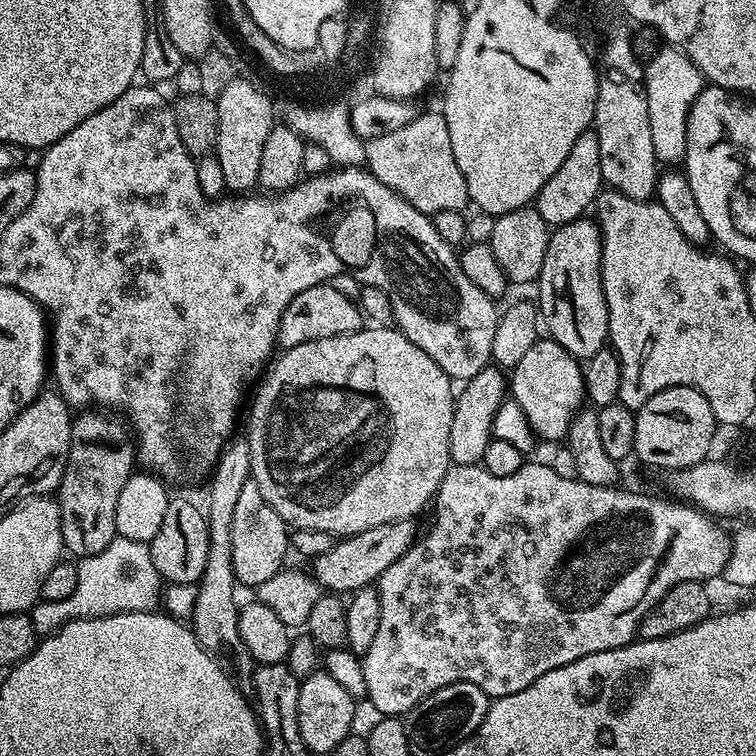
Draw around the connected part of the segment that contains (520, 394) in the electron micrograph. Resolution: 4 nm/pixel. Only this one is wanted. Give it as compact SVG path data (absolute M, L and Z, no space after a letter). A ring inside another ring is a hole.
M538 338L529 352L510 372L511 399L522 406L533 433L544 440L563 441L568 434L570 422L585 403L584 369L581 361L551 338Z

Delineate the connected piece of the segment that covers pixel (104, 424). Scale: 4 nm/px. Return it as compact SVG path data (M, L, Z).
M84 410L79 413L72 421L72 449L68 455L68 464L64 467L64 473L60 479L60 487L58 489L58 499L60 502L60 517L62 518L62 542L65 549L69 553L73 552L76 558L81 556L89 556L90 554L98 554L98 550L106 550L106 546L110 546L110 542L115 540L116 535L116 523L114 522L114 510L118 510L118 494L122 494L122 486L126 486L126 482L134 475L134 467L132 468L132 456L137 455L138 448L134 443L133 437L128 436L116 436L116 428L112 425L112 420L107 411L104 410Z

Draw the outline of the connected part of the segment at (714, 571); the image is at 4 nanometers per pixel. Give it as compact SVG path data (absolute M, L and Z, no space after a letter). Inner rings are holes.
M526 462L516 471L510 474L510 478L494 478L494 474L490 474L480 464L471 464L470 466L462 466L461 464L449 467L448 473L442 478L440 488L434 497L434 509L436 508L436 517L432 520L432 530L425 534L417 535L416 541L412 543L406 550L406 554L402 554L402 558L398 558L398 562L394 562L394 566L386 566L386 570L376 581L374 587L378 594L378 602L382 602L382 619L378 626L378 635L374 637L374 642L370 645L370 650L366 650L360 660L360 669L364 675L364 691L366 700L369 700L374 707L380 711L381 717L395 716L403 717L418 702L422 702L422 698L426 698L430 694L434 694L434 690L442 690L442 686L450 686L454 682L461 680L462 682L474 682L474 686L478 686L485 692L488 697L495 698L505 696L506 694L518 694L518 690L526 690L526 686L530 686L534 682L538 682L538 678L542 678L542 674L546 674L550 670L558 670L558 666L566 666L570 662L578 662L578 658L586 658L586 654L598 654L602 650L614 650L632 643L637 639L640 623L642 618L650 609L659 602L662 594L666 594L666 590L670 590L674 586L678 586L678 582L686 582L687 580L698 580L701 582L711 581L711 576L719 577L730 558L732 541L729 533L724 533L719 528L717 521L712 516L705 514L694 506L689 506L684 502L672 500L659 500L656 496L643 496L640 492L627 492L621 486L613 486L611 488L603 488L602 486L590 486L581 480L569 480L562 478L556 474L551 463L532 464Z

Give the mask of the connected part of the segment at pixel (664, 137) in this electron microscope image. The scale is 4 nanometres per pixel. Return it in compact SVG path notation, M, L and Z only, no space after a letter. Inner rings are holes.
M664 46L652 61L647 61L644 68L644 92L646 104L649 106L654 154L659 163L674 166L683 161L686 154L686 122L690 106L704 87L706 87L704 75L698 70L698 66L694 66L694 62L690 62L685 52L681 52L678 48Z

